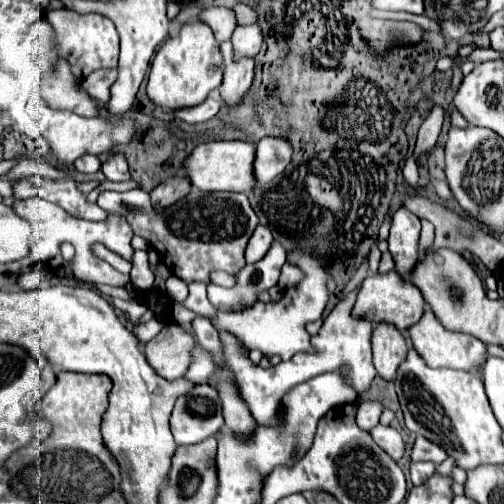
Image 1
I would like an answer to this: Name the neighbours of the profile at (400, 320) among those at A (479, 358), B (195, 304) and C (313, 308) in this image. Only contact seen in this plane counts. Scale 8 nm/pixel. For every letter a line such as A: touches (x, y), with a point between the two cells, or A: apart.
A: touches (417, 320)
B: apart
C: apart

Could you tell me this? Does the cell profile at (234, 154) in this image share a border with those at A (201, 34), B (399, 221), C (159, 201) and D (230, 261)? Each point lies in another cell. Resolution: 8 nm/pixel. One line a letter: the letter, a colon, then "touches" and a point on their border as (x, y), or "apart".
A: apart
B: apart
C: touches (189, 181)
D: touches (219, 191)

